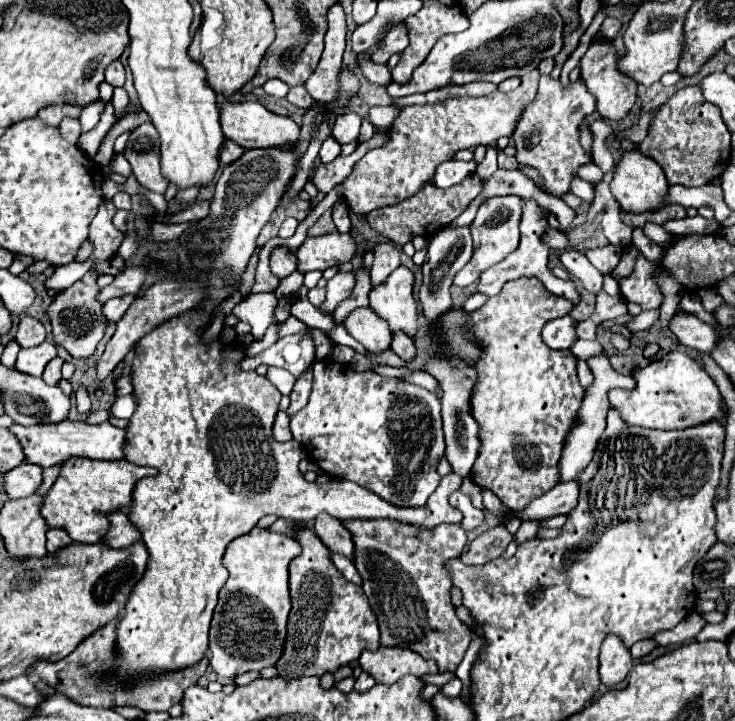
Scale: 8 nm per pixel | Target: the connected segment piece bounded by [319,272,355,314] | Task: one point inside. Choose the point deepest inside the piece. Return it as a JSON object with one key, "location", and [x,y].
{"location":[341,285]}

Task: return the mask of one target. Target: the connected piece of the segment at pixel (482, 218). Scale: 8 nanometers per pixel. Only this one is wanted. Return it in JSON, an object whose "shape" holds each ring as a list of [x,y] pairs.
{"shape":[[[495,196],[481,204],[473,224],[471,234],[475,240],[475,254],[471,262],[455,276],[455,286],[471,286],[481,272],[491,268],[493,264],[501,262],[519,246],[519,218],[521,218],[521,198],[519,196]]]}

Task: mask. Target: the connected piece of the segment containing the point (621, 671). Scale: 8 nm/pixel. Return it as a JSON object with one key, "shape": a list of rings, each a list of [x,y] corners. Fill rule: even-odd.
{"shape":[[[609,634],[603,642],[599,662],[601,662],[601,666],[599,666],[601,682],[609,688],[621,684],[633,666],[633,658],[631,658],[629,650],[621,642],[621,638],[617,638],[613,634]]]}

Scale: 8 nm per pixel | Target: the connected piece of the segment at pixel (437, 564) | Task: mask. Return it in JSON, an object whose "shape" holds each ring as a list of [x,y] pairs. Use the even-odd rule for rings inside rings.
{"shape":[[[391,518],[383,520],[347,520],[345,528],[353,536],[355,558],[353,564],[363,578],[363,592],[373,606],[373,612],[379,620],[381,630],[381,646],[393,644],[409,644],[409,650],[415,650],[423,658],[433,658],[439,666],[439,672],[455,672],[461,664],[467,646],[471,642],[469,628],[457,618],[455,606],[451,604],[451,576],[445,570],[445,562],[451,558],[459,558],[467,544],[465,530],[459,524],[439,524],[431,530],[411,526],[407,522],[395,522]]]}

